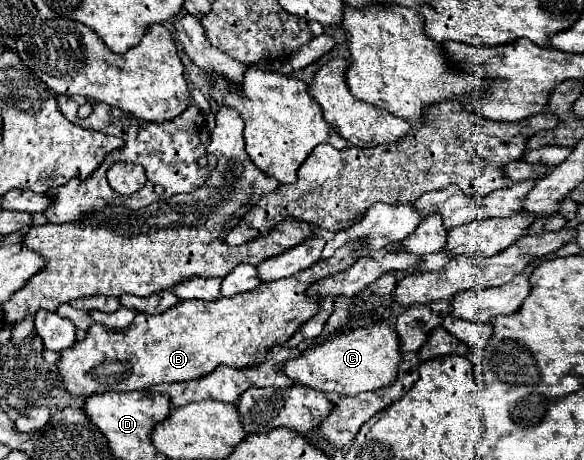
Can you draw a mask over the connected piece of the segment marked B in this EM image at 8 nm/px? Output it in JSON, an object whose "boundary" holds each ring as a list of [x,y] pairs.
{"boundary":[[[321,260],[315,266],[301,270],[299,274],[293,274],[291,278],[259,284],[255,290],[237,294],[233,298],[219,298],[215,302],[185,300],[157,316],[137,314],[133,324],[121,332],[107,330],[101,324],[91,324],[83,342],[75,342],[73,348],[63,350],[59,354],[57,368],[59,368],[59,374],[63,376],[63,388],[73,396],[87,398],[99,392],[111,392],[111,390],[127,392],[127,390],[143,390],[163,382],[195,380],[213,372],[221,364],[231,368],[241,368],[241,370],[259,366],[261,362],[265,362],[265,356],[273,346],[283,346],[297,332],[297,328],[305,324],[309,316],[313,316],[319,310],[317,300],[305,296],[305,290],[315,280],[321,280],[329,274],[331,270],[327,262]]]}

